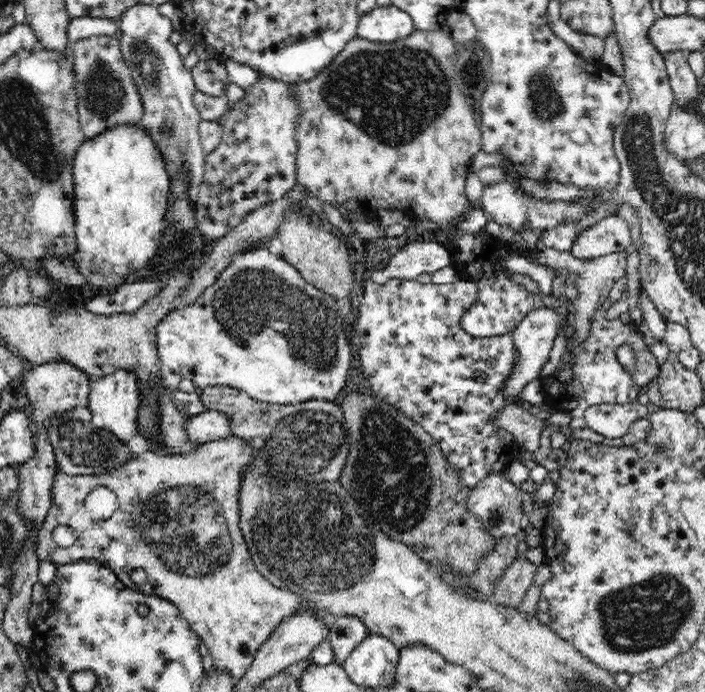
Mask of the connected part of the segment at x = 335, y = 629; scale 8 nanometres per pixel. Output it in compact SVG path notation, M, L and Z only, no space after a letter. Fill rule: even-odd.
M335 616L330 626L329 639L334 652L333 660L342 664L369 633L364 623L353 616Z

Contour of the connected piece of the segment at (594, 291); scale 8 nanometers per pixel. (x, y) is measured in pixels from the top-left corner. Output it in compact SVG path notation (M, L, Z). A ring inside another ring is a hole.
M545 246L536 251L536 262L554 269L558 273L558 281L563 279L572 280L574 286L578 289L579 294L573 301L577 311L577 326L581 338L586 336L587 328L590 328L589 322L592 319L600 318L598 312L601 307L600 304L608 298L608 292L610 292L614 283L619 278L626 276L627 256L626 251L622 250L590 261L582 261L581 259L576 259L568 251L560 252Z

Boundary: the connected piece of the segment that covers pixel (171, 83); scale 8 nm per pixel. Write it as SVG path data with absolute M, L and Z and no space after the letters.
M136 4L124 12L118 21L119 30L122 32L119 39L122 56L132 67L134 79L144 99L143 115L139 126L144 127L152 135L154 143L164 153L171 182L174 181L174 174L180 167L184 171L190 171L192 186L189 194L195 206L199 197L198 188L202 181L203 164L207 153L202 150L199 142L198 126L201 118L192 101L192 94L197 90L193 76L191 71L184 67L184 59L180 57L177 46L168 39L174 31L173 21L169 17L162 16L158 7L150 4Z

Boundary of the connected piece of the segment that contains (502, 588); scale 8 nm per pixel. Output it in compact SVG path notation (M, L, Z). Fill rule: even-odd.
M516 557L498 580L492 600L506 607L520 608L522 598L533 584L534 576L536 576L536 565L526 557Z

